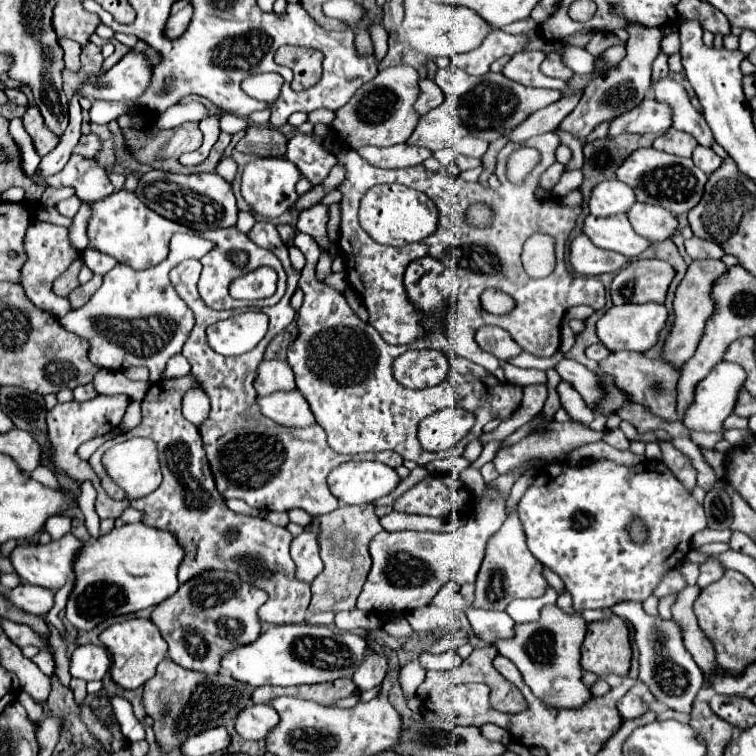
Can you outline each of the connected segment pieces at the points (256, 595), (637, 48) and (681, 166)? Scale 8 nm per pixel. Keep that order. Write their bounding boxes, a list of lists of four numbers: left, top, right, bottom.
[[152,571,268,673],[558,25,664,141],[616,147,708,217]]

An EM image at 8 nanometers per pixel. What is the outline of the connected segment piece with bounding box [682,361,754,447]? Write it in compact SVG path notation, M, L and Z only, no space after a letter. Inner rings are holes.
M720 361L694 389L694 401L686 407L684 415L682 415L682 423L684 427L688 427L690 431L710 431L710 433L722 433L722 437L732 445L750 445L754 441L752 431L740 431L740 429L724 429L724 419L732 413L732 405L736 403L738 391L742 389L744 383L744 369L740 369L740 365L734 363L724 363Z

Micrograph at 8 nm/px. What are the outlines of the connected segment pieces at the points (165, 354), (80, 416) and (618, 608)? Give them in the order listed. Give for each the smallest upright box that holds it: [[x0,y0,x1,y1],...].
[[60,233,216,383],[46,395,130,519],[612,601,704,713]]

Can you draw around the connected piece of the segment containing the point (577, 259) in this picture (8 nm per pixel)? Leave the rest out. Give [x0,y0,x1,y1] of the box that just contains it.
[570,233,626,275]

